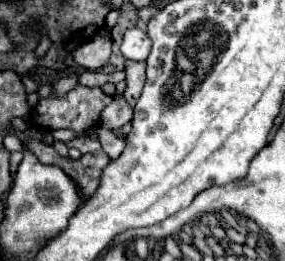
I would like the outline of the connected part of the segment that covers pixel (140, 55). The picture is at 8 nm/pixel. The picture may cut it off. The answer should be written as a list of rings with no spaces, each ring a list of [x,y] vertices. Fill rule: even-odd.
[[[131,28],[125,32],[123,36],[123,56],[127,60],[135,60],[135,62],[141,62],[141,60],[147,60],[151,52],[151,40],[145,32],[141,32],[139,28]]]

